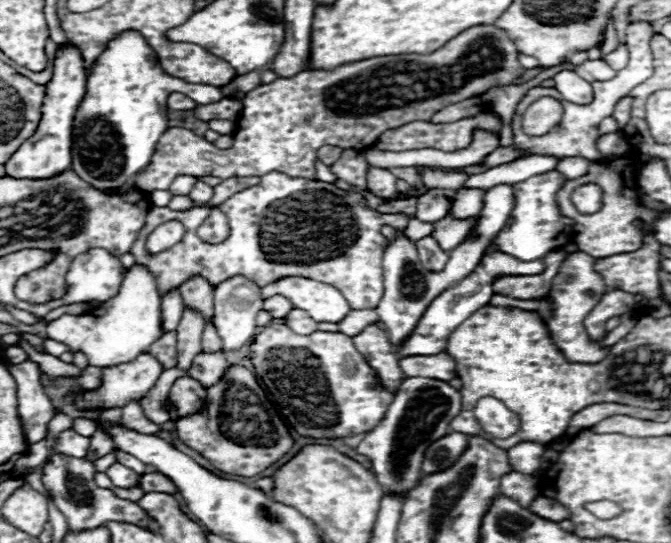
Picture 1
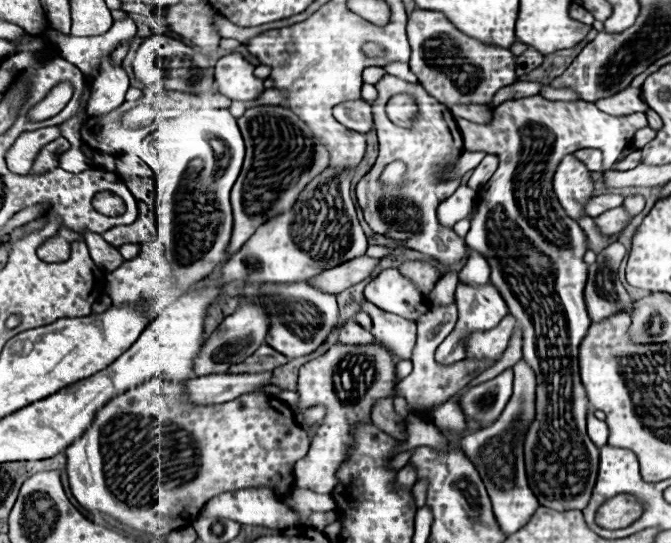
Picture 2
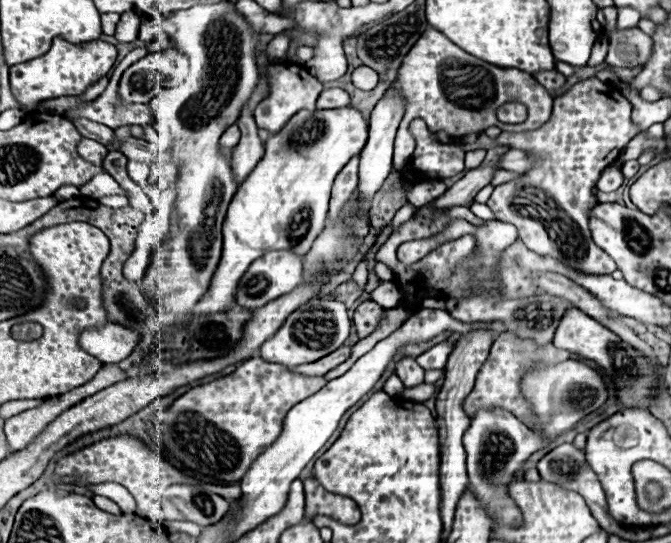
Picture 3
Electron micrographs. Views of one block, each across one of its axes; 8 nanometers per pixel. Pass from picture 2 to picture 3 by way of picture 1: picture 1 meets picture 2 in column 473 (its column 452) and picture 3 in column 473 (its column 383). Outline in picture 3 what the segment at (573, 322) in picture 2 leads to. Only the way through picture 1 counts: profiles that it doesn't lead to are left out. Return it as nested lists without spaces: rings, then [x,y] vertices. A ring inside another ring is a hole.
[[[588,78],[574,84],[564,96],[554,100],[552,116],[542,128],[518,134],[502,132],[496,140],[490,140],[484,132],[480,132],[466,136],[460,142],[476,148],[514,146],[536,152],[538,162],[532,172],[494,188],[488,206],[496,212],[496,220],[514,224],[528,250],[540,256],[556,256],[584,274],[612,274],[616,270],[616,262],[592,242],[588,218],[592,208],[598,204],[594,188],[602,170],[620,156],[622,148],[636,134],[640,134],[640,128],[632,122],[632,104],[618,90],[608,88],[598,78]],[[528,206],[542,208],[550,214],[552,228],[546,228],[544,220],[528,216]]]

